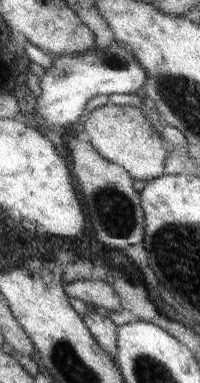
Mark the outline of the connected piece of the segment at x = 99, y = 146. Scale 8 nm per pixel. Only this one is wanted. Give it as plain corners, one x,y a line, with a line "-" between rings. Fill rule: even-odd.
107,103
91,111
88,116
83,126
89,134
89,142
99,155
121,165
133,179
139,181
150,181
164,174
168,144
163,139
163,133
138,108

